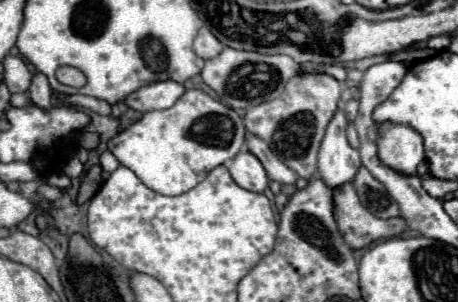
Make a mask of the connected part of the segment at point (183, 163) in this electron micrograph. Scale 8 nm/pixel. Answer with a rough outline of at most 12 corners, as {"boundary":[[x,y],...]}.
{"boundary":[[202,90],[106,146],[178,196],[244,150],[242,118]]}

